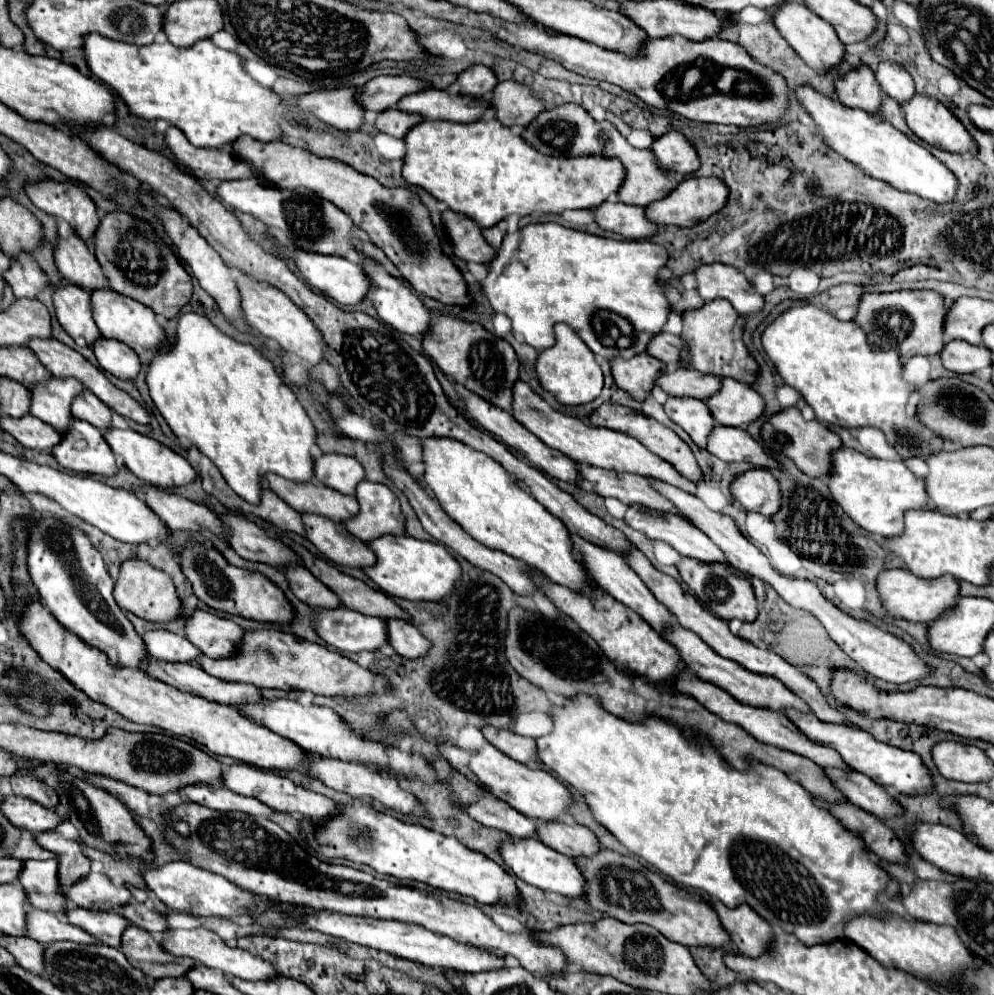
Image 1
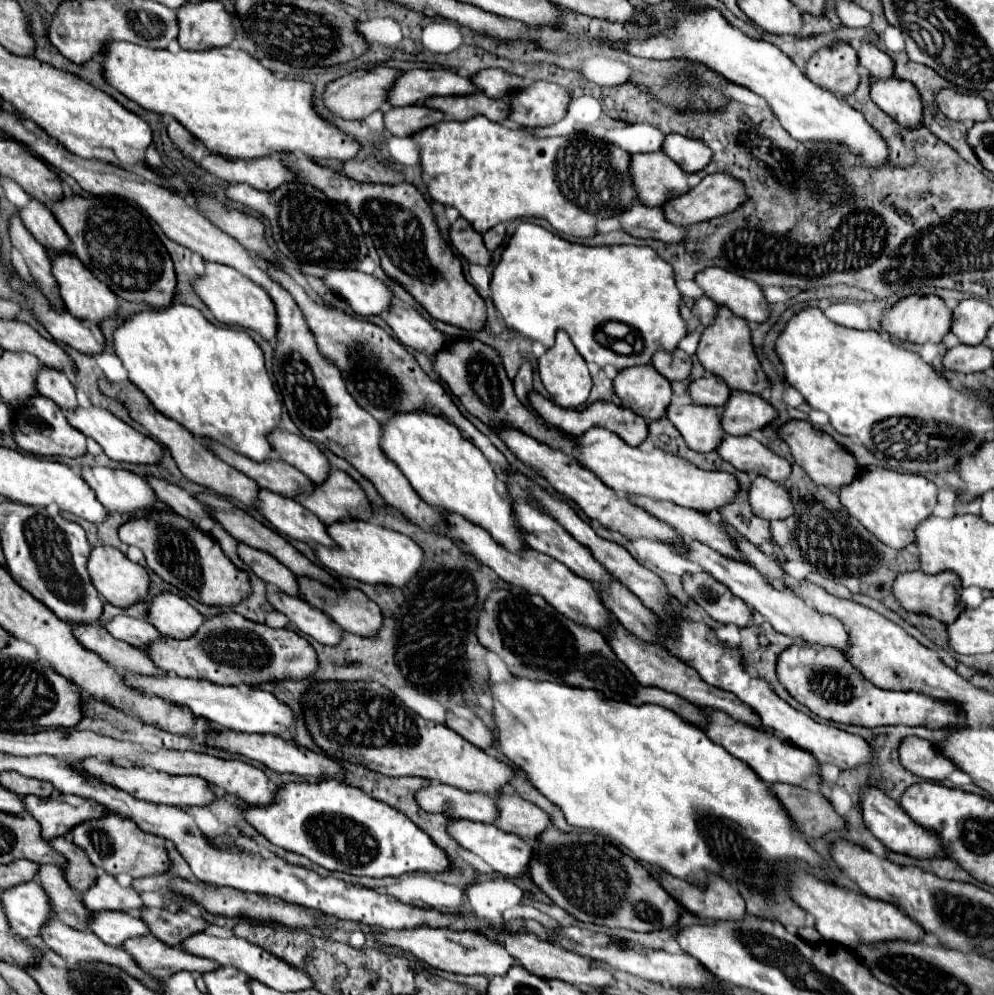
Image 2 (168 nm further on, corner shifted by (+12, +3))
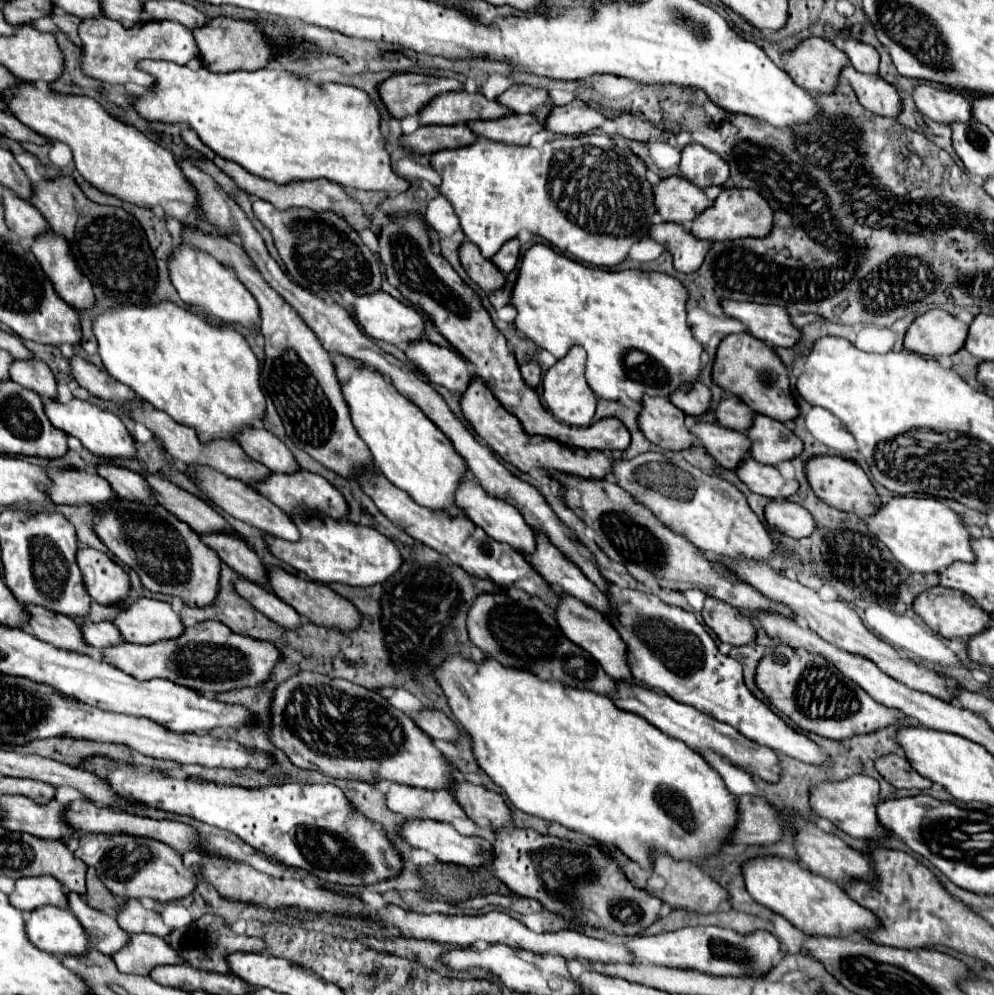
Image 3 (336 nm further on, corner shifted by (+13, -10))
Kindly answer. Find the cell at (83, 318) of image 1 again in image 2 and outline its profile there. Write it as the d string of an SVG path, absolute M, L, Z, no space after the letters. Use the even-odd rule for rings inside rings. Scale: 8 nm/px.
M11 216L9 218L9 238L11 238L11 244L13 248L17 248L27 266L29 266L29 272L35 280L35 284L47 292L49 300L61 308L63 302L59 298L59 292L57 292L57 284L55 284L55 278L51 274L51 260L47 256L47 250L27 232L27 228L23 226L23 222L19 220L19 216Z

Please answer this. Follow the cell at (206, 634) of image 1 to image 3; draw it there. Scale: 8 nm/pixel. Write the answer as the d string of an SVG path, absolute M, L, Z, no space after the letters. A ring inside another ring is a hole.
M146 597L122 611L114 625L128 643L158 643L184 633L184 623L170 603Z

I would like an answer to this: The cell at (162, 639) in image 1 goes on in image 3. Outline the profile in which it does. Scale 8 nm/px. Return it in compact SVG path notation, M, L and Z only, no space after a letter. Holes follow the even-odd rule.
M88 623L80 629L86 643L94 645L96 649L106 649L118 643L126 643L122 641L122 633L118 633L118 627L114 623Z

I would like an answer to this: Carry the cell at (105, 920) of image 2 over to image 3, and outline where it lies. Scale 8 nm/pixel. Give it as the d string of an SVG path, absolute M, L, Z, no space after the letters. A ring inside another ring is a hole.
M130 933L126 945L118 951L112 953L112 959L122 973L134 973L134 975L148 975L156 965L174 965L174 963L184 963L182 957L166 943L162 937L150 937L148 933Z

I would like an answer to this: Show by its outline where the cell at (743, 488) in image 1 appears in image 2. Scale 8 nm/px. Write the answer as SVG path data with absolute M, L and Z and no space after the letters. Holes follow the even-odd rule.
M765 476L755 478L755 482L751 484L749 502L753 506L753 512L765 520L785 520L795 512L785 486L767 480Z

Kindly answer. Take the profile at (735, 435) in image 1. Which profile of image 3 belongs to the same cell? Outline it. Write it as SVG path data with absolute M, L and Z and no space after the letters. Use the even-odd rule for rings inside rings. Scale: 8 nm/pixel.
M744 459L734 473L740 477L740 481L746 483L746 487L752 493L760 493L768 499L788 499L798 491L798 481L796 479L784 479L776 467L772 465L762 465L754 459Z

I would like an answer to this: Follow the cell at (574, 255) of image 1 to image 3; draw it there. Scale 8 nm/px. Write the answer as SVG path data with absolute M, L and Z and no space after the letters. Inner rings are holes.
M534 243L524 255L520 263L518 279L510 293L510 305L518 311L514 325L520 333L524 333L530 341L538 347L548 349L556 359L562 359L572 345L582 345L588 353L586 359L586 381L590 389L600 399L620 399L630 397L632 401L640 403L642 395L668 395L672 389L680 387L682 383L692 383L700 371L700 355L702 345L692 337L692 331L686 323L686 289L674 277L656 273L656 271L638 271L638 269L624 269L624 271L606 271L606 269L592 269L578 261L572 261L560 253L554 253L544 243ZM628 349L644 351L650 359L654 359L666 373L668 381L664 385L652 385L644 381L630 379L624 371L622 357Z

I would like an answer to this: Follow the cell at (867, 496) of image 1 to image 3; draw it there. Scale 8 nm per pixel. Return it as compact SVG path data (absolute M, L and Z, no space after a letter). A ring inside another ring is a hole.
M894 495L866 519L866 527L894 553L896 561L910 571L938 573L954 561L974 561L970 533L964 529L962 519L936 497Z

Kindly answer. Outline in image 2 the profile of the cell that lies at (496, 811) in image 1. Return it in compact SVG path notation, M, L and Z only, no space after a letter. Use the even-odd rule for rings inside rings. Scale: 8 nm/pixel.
M431 782L415 790L417 804L427 812L439 812L447 818L467 818L475 822L495 822L497 801L483 792L465 792L441 782Z

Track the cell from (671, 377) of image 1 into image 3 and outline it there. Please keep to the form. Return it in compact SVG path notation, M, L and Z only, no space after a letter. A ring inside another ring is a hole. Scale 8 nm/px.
M738 397L722 399L714 413L722 427L728 427L734 431L746 431L752 423L752 415L754 415Z

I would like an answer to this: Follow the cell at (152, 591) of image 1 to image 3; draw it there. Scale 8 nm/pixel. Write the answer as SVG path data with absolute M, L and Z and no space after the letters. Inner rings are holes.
M84 547L78 549L76 561L80 565L86 591L90 587L92 601L100 605L116 605L130 595L128 573L114 563L106 553Z

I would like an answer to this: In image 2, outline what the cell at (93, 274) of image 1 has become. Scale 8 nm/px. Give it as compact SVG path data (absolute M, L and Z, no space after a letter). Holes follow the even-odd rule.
M29 200L21 210L19 218L23 220L25 228L39 240L45 248L55 248L55 250L67 250L71 242L67 240L67 234L63 232L61 224L55 220L53 212L45 206L39 204L39 200Z

